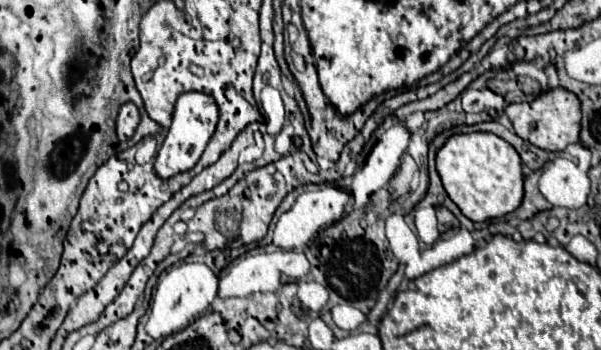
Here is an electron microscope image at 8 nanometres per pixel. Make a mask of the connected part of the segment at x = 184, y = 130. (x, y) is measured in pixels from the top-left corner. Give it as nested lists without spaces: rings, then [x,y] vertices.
[[[201,92],[181,94],[177,104],[175,104],[173,124],[171,124],[171,128],[169,128],[169,132],[167,132],[159,152],[157,152],[157,158],[155,158],[157,176],[167,180],[167,178],[171,178],[171,176],[175,176],[179,172],[191,170],[199,162],[209,138],[215,132],[217,122],[219,122],[219,110],[217,110],[217,104],[215,104],[215,100],[211,96],[201,94]]]

